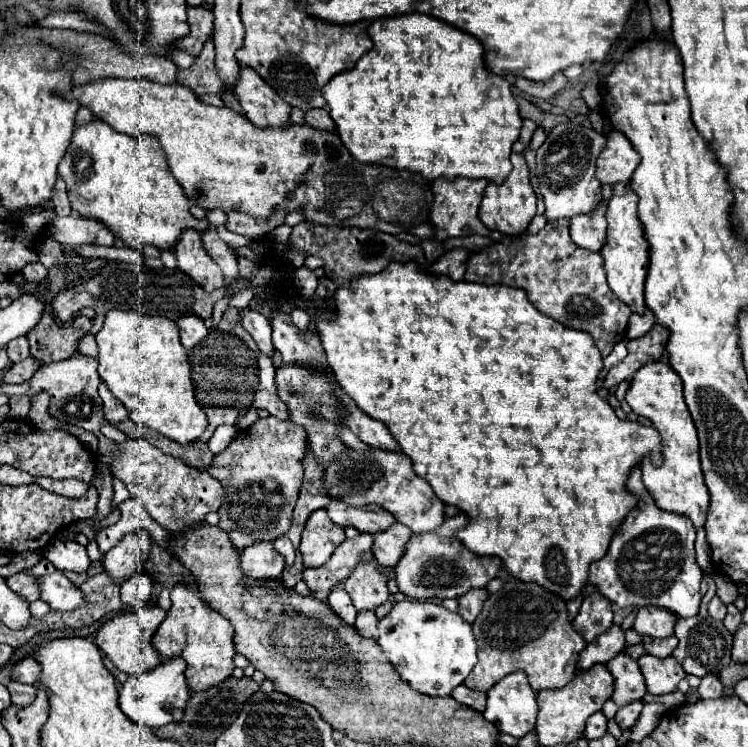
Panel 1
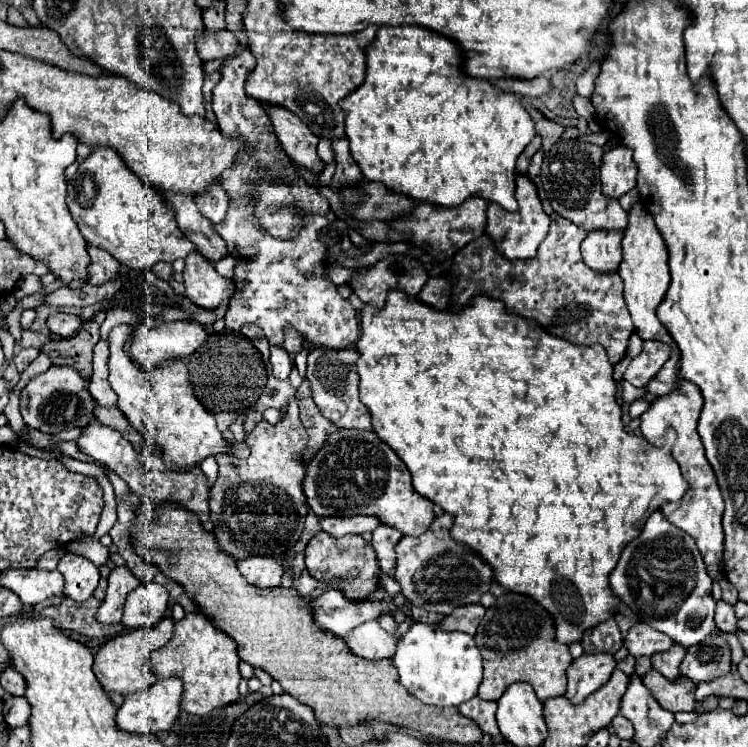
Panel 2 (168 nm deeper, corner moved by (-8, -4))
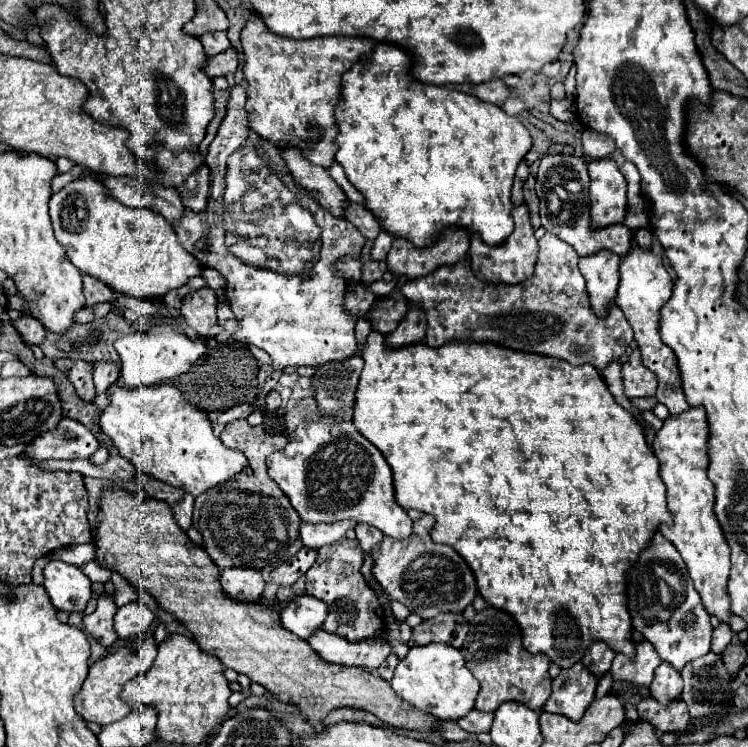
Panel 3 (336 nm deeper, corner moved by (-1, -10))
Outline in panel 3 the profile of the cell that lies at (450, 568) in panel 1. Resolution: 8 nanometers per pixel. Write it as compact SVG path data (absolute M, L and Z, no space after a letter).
M423 514L413 520L413 532L405 540L383 538L381 544L371 552L373 556L373 576L391 600L405 604L411 612L423 618L435 618L441 612L459 614L477 596L475 576L465 564L465 560L445 544L435 544L429 536L433 528L433 516Z

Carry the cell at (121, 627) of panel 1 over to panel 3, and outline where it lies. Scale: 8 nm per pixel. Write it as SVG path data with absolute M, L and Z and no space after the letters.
M149 636L137 648L135 646L125 646L121 650L105 656L103 660L95 662L89 668L89 676L83 682L83 688L75 696L75 710L77 710L77 714L85 722L95 722L95 724L101 724L101 726L125 718L129 714L129 706L119 698L119 694L121 694L123 686L129 680L133 680L135 676L139 676L139 674L143 674L143 672L147 672L151 668L155 656L157 656L157 642Z

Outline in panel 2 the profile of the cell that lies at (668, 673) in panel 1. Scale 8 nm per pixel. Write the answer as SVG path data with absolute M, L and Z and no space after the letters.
M650 670L644 678L644 684L650 688L658 704L670 712L692 712L694 710L694 682L680 676L676 680L664 678L658 670Z

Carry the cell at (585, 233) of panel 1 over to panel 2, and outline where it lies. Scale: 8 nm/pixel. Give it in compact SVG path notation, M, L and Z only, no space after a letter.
M594 230L582 242L582 258L596 272L612 272L618 268L620 250L620 230Z

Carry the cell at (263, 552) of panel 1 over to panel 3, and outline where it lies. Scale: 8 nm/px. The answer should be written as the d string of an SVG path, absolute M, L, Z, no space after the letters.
M225 568L221 570L219 582L221 590L239 602L257 602L265 586L261 572L251 568Z

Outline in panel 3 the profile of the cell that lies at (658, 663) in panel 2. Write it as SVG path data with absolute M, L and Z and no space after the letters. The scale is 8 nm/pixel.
M661 664L655 670L655 678L651 684L651 696L659 702L659 704L667 704L669 700L675 700L681 696L681 674L677 670L673 670L669 664Z

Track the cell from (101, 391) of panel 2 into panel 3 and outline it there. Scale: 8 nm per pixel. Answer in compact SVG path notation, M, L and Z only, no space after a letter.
M95 362L93 370L95 370L95 388L97 392L105 392L113 382L117 382L119 378L119 362Z

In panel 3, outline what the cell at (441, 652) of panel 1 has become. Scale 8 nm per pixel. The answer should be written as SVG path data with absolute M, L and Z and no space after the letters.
M449 644L413 646L407 658L395 668L391 686L403 700L437 720L459 720L473 710L479 692L479 680L467 670L461 652Z

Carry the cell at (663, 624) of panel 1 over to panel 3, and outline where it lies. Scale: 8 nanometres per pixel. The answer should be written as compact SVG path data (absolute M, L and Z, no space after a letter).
M649 642L635 646L635 660L625 660L623 654L615 654L611 664L611 676L615 682L629 682L635 688L649 688L655 668L661 664L655 648Z

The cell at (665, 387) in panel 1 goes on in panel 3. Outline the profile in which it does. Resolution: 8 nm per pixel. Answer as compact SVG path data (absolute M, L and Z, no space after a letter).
M691 408L677 418L665 420L665 426L657 432L653 442L653 452L661 462L661 478L667 486L667 508L673 516L673 526L659 528L659 532L677 546L679 554L687 564L687 572L693 578L695 590L701 594L703 608L717 616L719 622L729 624L731 604L727 594L729 580L729 544L723 536L723 530L715 518L715 486L707 478L707 440L709 440L709 424L705 420L703 408Z

